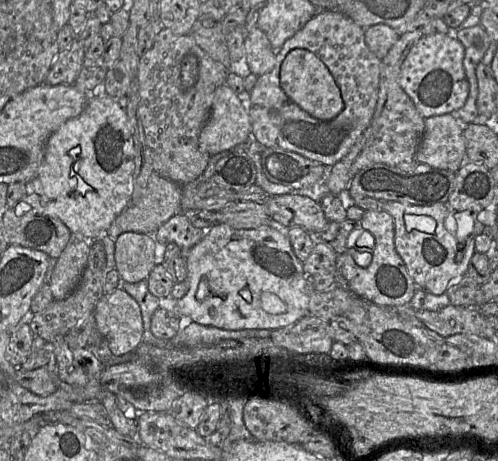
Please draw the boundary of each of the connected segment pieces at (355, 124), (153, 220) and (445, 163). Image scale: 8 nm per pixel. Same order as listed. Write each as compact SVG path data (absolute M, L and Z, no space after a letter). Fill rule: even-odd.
M319 10L297 33L285 41L276 53L274 68L258 76L250 92L248 113L252 139L264 147L280 147L332 167L341 160L371 124L380 92L381 60L367 47L365 29L339 11ZM294 49L314 53L329 69L339 87L344 108L332 120L311 117L291 101L280 87L280 68L287 54Z
M153 173L142 197L128 206L107 229L113 242L125 232L153 235L181 211L182 185Z
M451 115L425 119L416 161L435 169L457 172L466 160L464 127Z

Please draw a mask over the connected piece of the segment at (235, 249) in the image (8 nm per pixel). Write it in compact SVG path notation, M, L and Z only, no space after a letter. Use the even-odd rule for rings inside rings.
M216 224L190 249L185 260L189 290L176 301L177 310L179 315L189 316L198 324L230 330L275 330L291 325L308 314L308 277L303 270L303 262L293 251L286 230L269 225L235 229L226 224Z

